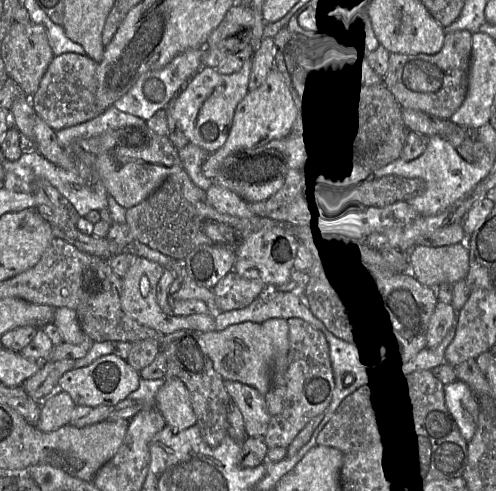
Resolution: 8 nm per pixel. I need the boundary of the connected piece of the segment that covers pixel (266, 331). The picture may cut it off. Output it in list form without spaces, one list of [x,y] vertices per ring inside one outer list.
[[[283,319],[263,323],[244,322],[202,334],[206,352],[214,370],[224,381],[236,381],[266,395],[271,386],[271,368],[278,358],[286,359],[289,351],[289,325]]]

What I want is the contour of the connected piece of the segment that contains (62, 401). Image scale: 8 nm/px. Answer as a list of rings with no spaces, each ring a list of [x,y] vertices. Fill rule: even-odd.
[[[57,389],[41,402],[40,417],[35,427],[42,432],[57,430],[69,424],[75,407],[69,394]]]

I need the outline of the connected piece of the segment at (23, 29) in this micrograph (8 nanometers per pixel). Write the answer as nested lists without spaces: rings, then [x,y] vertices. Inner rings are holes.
[[[14,21],[3,39],[1,57],[8,76],[20,86],[23,94],[32,97],[37,92],[40,82],[54,58],[45,26],[33,22]]]

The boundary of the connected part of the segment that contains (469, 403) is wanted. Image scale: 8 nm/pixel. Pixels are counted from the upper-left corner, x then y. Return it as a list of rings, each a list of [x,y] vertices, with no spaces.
[[[459,380],[443,386],[445,405],[468,443],[476,431],[480,407],[468,385]]]

